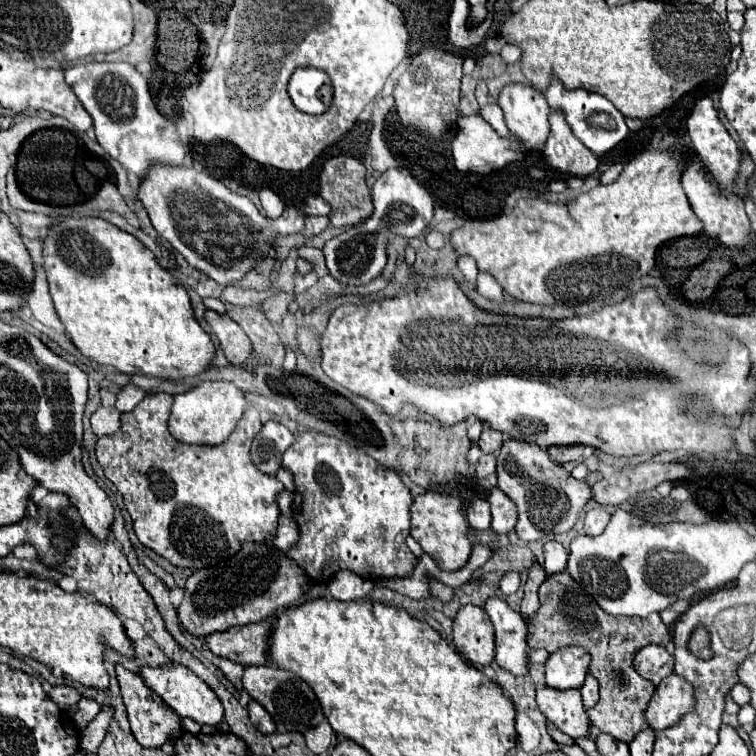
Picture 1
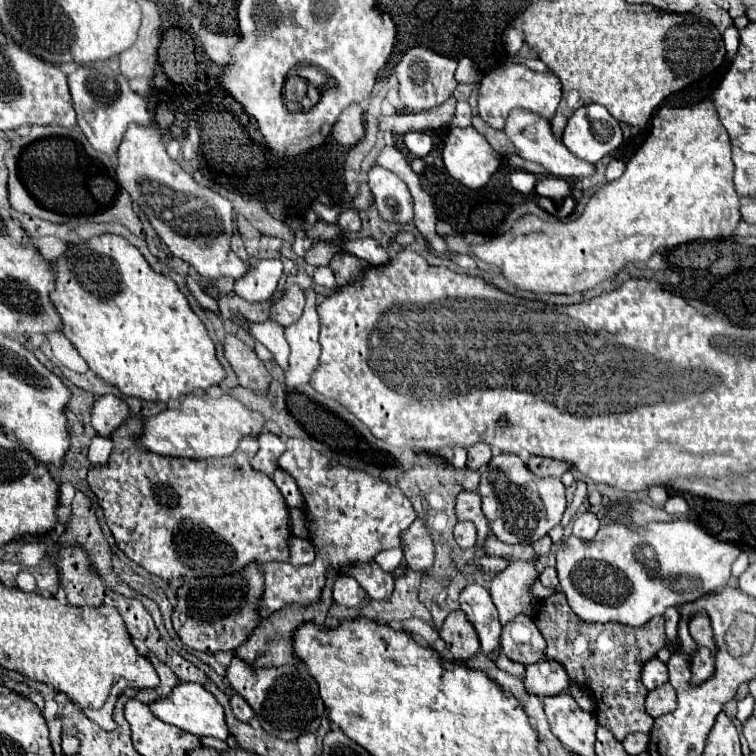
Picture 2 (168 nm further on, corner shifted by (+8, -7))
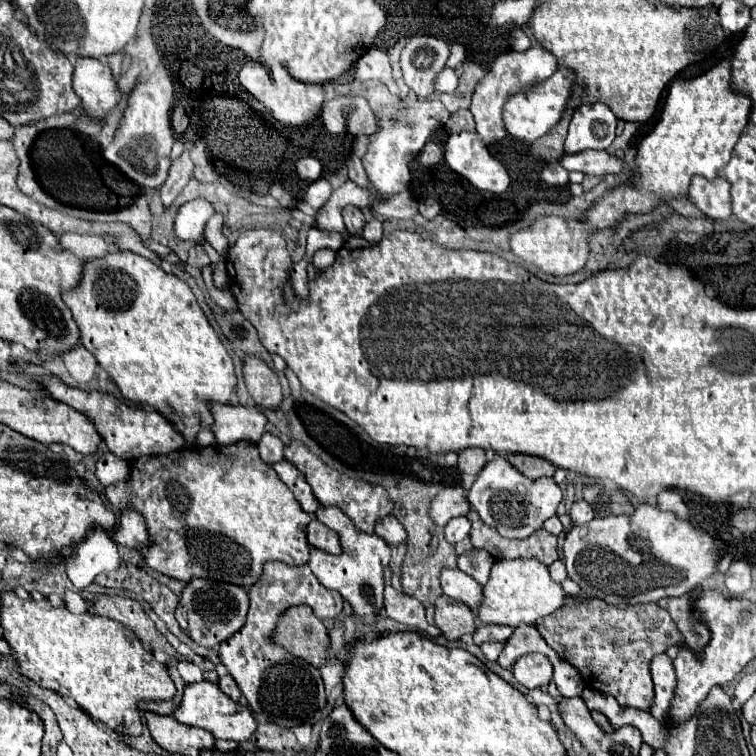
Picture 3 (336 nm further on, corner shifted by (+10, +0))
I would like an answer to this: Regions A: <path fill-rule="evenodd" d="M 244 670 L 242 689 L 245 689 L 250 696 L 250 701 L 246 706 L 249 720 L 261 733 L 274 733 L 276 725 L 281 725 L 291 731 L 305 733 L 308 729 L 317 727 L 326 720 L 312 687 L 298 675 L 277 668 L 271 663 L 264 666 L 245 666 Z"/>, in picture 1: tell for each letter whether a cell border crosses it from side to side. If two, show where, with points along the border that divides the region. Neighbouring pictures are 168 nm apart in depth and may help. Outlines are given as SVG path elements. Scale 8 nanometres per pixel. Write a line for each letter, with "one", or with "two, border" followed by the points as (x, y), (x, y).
A: two, border (250, 699), (253, 698), (276, 724)

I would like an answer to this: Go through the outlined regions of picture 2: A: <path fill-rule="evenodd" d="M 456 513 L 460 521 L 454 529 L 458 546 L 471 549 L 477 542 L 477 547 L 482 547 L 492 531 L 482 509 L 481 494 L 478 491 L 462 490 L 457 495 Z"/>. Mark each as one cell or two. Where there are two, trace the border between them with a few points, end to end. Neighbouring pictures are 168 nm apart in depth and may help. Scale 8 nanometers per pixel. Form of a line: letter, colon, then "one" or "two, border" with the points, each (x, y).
A: two, border (460, 521), (469, 520), (475, 526), (477, 541)

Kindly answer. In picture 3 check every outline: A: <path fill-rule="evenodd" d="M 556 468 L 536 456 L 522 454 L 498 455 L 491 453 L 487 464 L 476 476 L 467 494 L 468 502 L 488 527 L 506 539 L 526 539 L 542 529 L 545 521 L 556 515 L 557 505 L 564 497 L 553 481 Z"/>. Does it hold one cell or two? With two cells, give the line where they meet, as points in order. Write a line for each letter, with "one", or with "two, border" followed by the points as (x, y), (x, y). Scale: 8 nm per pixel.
A: two, border (505, 455), (506, 460), (528, 478), (551, 477)

